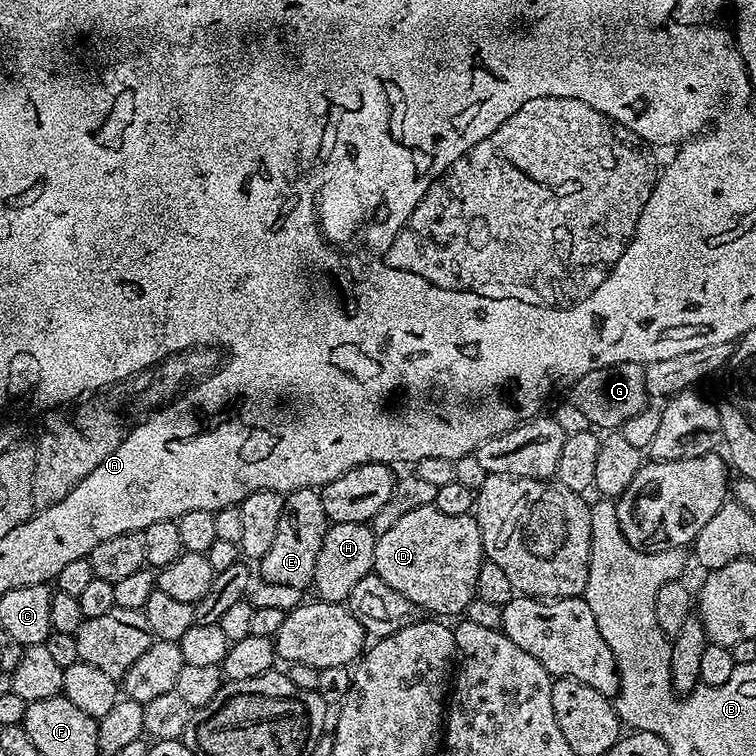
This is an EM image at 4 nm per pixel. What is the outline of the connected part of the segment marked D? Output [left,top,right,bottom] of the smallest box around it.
[372,506,485,618]

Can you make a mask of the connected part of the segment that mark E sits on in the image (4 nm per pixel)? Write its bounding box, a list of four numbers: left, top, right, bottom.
[258,488,329,590]

